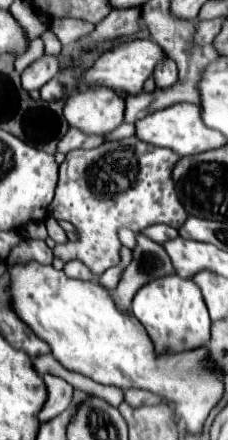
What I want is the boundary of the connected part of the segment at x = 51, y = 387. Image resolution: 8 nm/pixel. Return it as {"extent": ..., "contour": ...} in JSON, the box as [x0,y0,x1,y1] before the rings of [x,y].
{"extent":[39,374,73,422],"contour":[[[43,374],[43,380],[47,384],[49,398],[47,398],[39,418],[41,418],[41,422],[47,422],[49,418],[55,418],[57,414],[61,414],[63,410],[69,408],[71,400],[73,400],[73,386],[53,374]]]}

